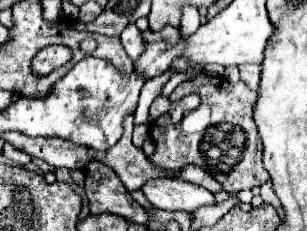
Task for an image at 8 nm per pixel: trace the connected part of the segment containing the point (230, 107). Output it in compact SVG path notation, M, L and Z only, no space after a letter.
M199 76L191 82L179 84L169 98L177 102L187 94L199 94L201 106L187 112L177 126L171 124L171 118L167 114L161 116L157 124L151 124L149 134L155 142L155 152L153 156L149 156L149 162L165 170L177 170L195 164L213 174L223 190L231 194L265 184L269 180L269 174L261 162L263 144L257 144L257 126L251 112L253 102L257 100L257 92L241 80L233 84L225 78Z

